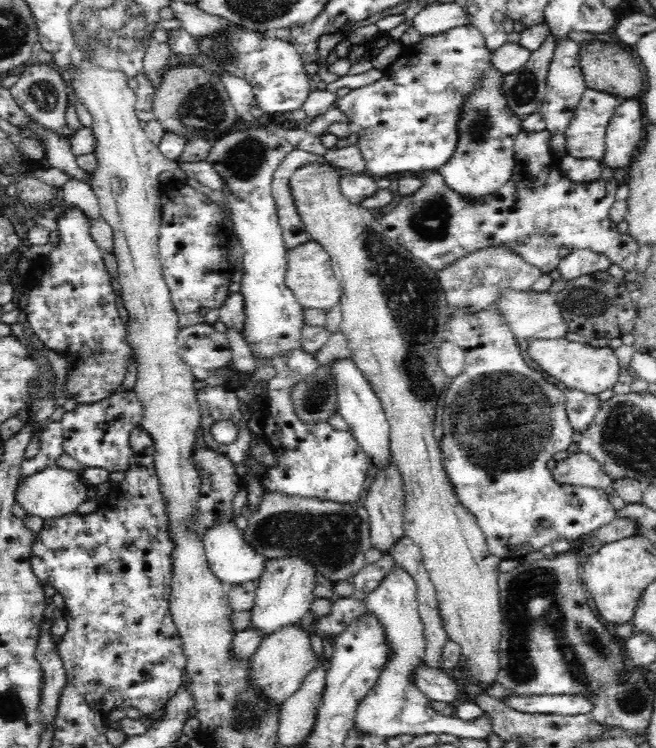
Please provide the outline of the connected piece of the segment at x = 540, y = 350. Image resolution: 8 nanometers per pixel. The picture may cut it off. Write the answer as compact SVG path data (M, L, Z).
M566 338L560 340L529 339L528 356L552 378L563 382L570 389L578 389L588 394L600 394L603 390L613 388L613 386L623 379L624 371L620 368L620 360L611 347L594 347L587 343L568 341Z

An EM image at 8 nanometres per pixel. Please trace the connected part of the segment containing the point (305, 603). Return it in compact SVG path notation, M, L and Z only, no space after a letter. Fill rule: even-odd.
M283 556L268 559L255 594L250 627L268 636L274 631L300 621L316 600L314 589L317 586L317 576L316 567L312 567L312 563L306 561L304 557Z

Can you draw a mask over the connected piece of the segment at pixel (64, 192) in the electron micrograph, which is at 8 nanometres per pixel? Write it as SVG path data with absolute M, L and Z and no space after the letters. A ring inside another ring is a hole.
M68 180L61 186L59 200L66 206L72 205L80 208L91 220L100 220L102 211L99 207L99 198L93 188L80 180Z

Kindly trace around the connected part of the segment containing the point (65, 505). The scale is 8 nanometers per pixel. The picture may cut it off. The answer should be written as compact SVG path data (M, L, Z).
M48 467L19 482L15 501L28 516L38 516L42 519L61 518L77 513L78 506L90 500L88 490L89 487L79 478L78 472Z

